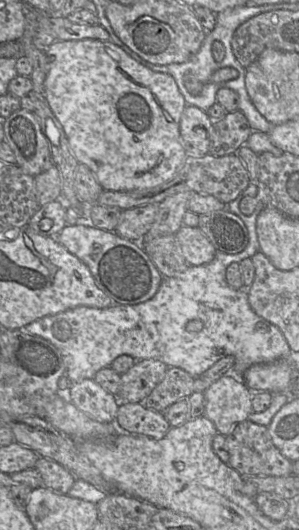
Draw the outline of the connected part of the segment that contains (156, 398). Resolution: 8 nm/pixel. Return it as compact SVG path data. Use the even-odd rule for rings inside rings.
M168 367L164 379L140 404L163 413L169 406L194 393L195 378L177 367Z

